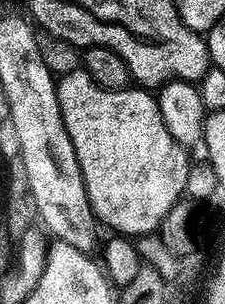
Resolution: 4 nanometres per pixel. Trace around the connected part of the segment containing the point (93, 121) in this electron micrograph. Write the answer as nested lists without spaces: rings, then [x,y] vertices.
[[[87,71],[67,72],[55,85],[57,102],[65,130],[73,142],[75,157],[83,175],[83,185],[95,212],[96,221],[108,224],[115,234],[128,238],[154,233],[172,207],[186,193],[186,176],[192,165],[188,149],[176,142],[161,118],[159,101],[150,91],[139,86],[126,86],[115,91],[99,88]]]

